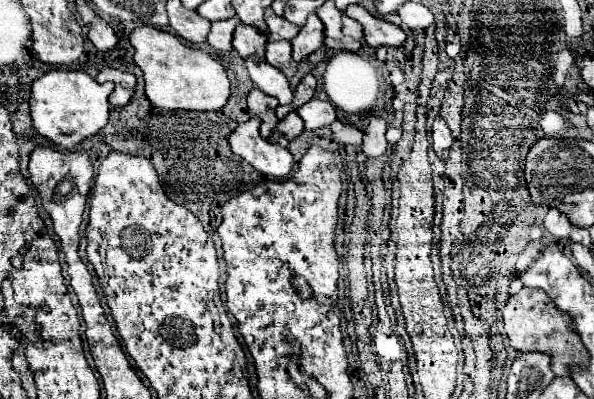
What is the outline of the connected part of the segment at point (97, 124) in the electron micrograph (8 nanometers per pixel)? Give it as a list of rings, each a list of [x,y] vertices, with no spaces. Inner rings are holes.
[[[49,70],[37,78],[31,86],[31,118],[37,132],[65,150],[75,150],[77,144],[93,134],[97,134],[109,122],[109,94],[113,84],[99,84],[85,72],[75,70]]]

